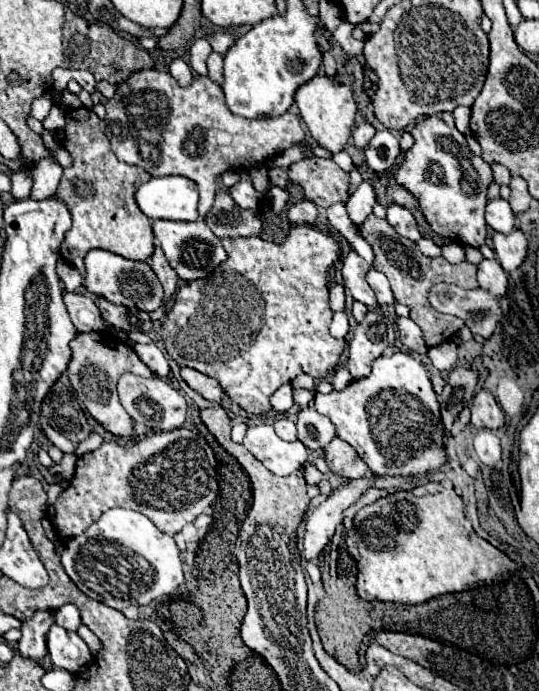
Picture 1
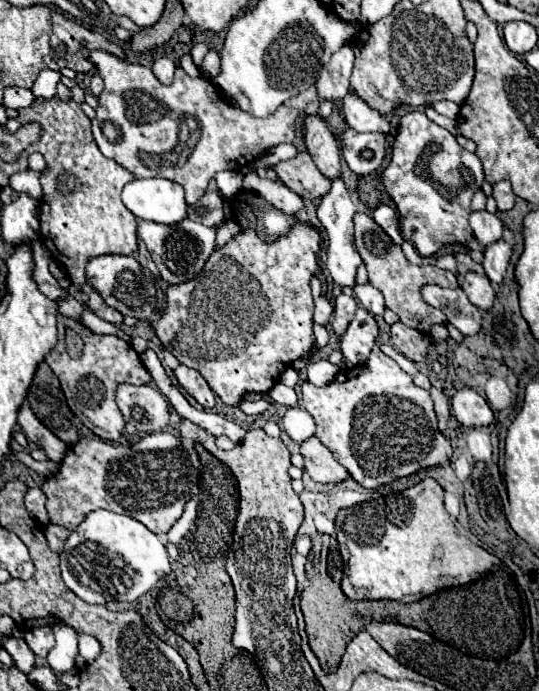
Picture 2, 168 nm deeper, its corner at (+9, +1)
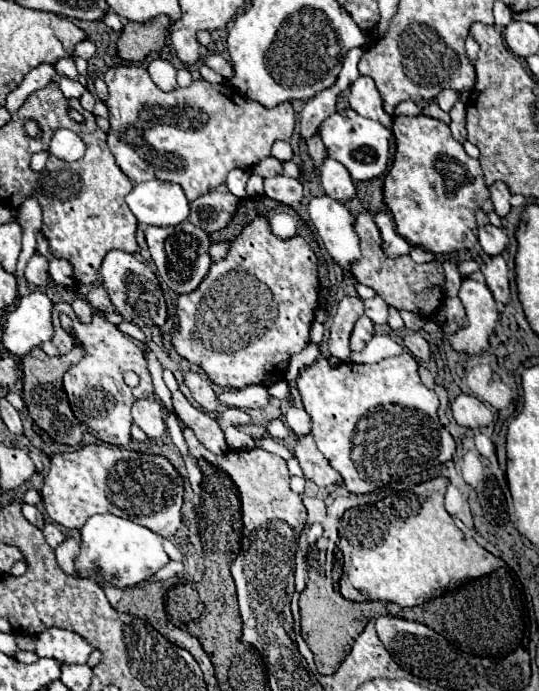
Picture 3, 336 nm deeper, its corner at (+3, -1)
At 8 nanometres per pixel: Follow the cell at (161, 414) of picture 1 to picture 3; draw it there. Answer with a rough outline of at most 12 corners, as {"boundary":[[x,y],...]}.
{"boundary":[[155,398],[133,402],[133,422],[149,436],[167,430],[165,408]]}

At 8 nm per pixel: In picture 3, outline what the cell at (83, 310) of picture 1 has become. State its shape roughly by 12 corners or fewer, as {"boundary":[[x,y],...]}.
{"boundary":[[35,252],[25,266],[25,278],[47,286],[49,260]]}

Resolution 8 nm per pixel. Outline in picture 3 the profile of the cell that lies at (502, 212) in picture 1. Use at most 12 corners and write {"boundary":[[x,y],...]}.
{"boundary":[[479,226],[481,248],[497,256],[507,246],[503,228]]}

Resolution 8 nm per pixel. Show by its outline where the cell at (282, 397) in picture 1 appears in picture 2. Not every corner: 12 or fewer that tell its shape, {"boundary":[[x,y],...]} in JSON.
{"boundary":[[267,400],[239,402],[245,414],[261,414],[269,406]]}

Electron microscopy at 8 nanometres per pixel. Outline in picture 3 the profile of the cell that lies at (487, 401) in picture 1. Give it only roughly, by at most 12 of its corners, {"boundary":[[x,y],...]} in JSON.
{"boundary":[[459,394],[451,410],[457,424],[481,428],[495,422],[491,408]]}

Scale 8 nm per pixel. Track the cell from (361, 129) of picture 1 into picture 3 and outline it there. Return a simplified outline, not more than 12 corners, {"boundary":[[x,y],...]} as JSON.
{"boundary":[[359,76],[349,106],[363,118],[393,126],[375,82]]}

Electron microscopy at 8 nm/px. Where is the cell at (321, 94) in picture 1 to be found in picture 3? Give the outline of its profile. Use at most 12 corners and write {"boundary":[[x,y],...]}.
{"boundary":[[333,158],[321,164],[321,186],[341,202],[355,194],[349,170]]}

